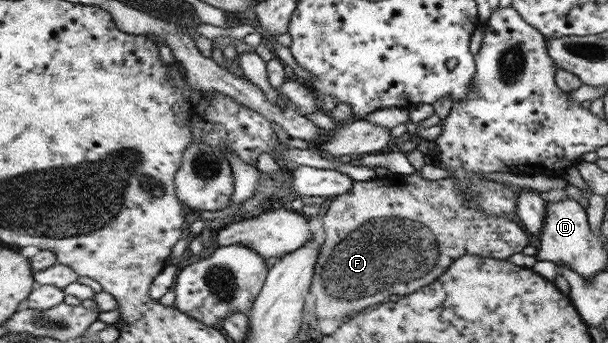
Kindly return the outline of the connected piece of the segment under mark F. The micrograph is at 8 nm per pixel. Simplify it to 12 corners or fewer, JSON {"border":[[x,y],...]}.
{"border":[[452,178],[354,182],[322,217],[316,318],[528,246]]}

